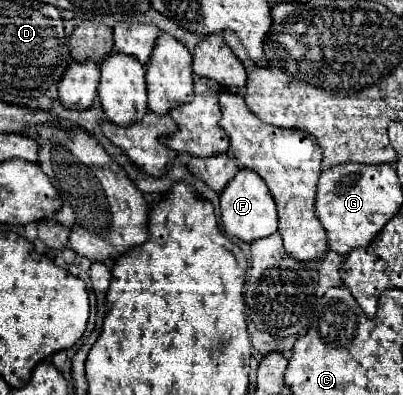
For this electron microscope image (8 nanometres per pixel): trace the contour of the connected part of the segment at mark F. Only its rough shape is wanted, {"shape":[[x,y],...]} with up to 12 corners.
{"shape":[[241,169],[221,193],[223,229],[245,243],[277,233],[275,201]]}

